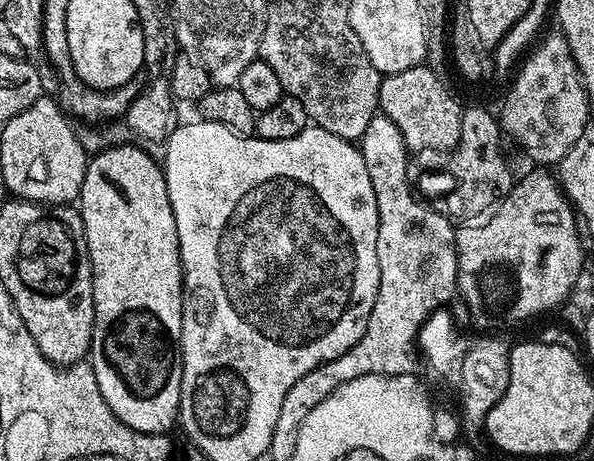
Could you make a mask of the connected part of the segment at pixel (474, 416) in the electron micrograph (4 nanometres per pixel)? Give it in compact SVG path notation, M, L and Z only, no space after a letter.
M439 309L436 310L424 321L422 328L420 328L419 335L417 337L416 343L421 355L421 358L424 360L426 359L429 367L440 377L443 381L456 393L459 401L460 401L460 419L461 419L461 432L463 436L467 437L468 440L474 441L476 440L479 435L483 434L484 428L484 421L488 417L488 413L493 409L494 406L497 405L498 399L505 394L506 387L509 386L509 355L511 353L511 342L504 341L498 337L492 337L496 335L491 335L488 333L477 333L478 335L466 335L464 333L460 333L458 330L454 329L454 321L453 319L446 313L447 310Z

